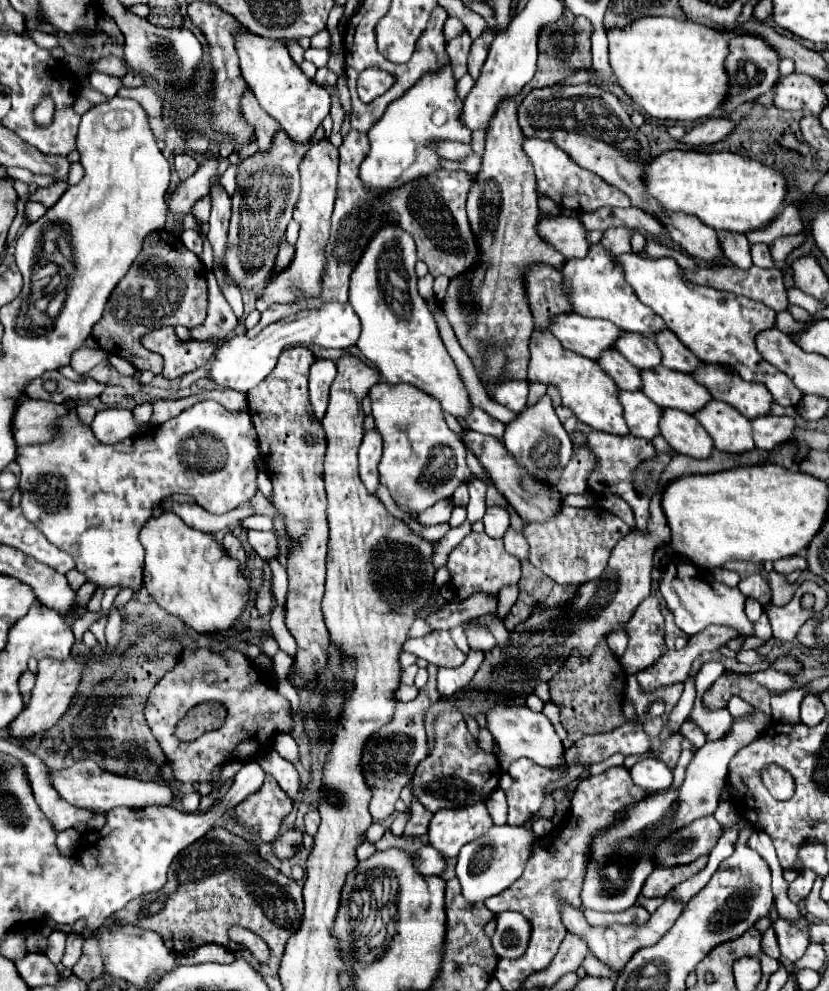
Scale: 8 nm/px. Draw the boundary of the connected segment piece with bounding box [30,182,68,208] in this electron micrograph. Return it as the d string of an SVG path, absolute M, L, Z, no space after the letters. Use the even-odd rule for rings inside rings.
M58 182L58 184L50 184L50 186L46 186L46 188L38 188L30 198L32 200L36 200L36 202L42 202L44 206L54 206L56 202L58 202L58 198L64 194L64 190L68 188L68 184L62 184L62 182Z

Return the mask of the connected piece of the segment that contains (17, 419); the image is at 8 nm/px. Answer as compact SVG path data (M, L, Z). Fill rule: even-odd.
M22 398L14 410L14 442L18 446L38 444L52 438L56 416L66 414L64 404Z

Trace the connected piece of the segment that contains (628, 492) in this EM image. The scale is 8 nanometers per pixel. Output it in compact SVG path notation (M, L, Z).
M558 406L556 408L556 416L560 418L562 426L566 428L568 434L574 434L574 432L582 432L586 436L586 446L590 448L590 452L596 456L596 468L590 472L588 476L588 486L594 494L598 496L608 496L608 494L618 494L622 496L634 510L634 516L636 516L636 528L646 532L648 530L648 520L650 520L650 512L648 512L648 498L646 496L638 496L632 488L632 476L630 472L646 458L652 458L656 454L656 448L652 446L652 442L648 440L642 440L642 438L634 438L632 434L628 436L610 436L606 432L598 432L594 428L588 428L586 424L578 422L578 418L568 410L568 408L562 408Z

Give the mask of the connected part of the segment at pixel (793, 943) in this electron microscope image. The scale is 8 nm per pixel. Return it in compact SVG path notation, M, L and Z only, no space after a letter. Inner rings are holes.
M778 916L772 924L772 928L776 930L776 936L778 936L780 952L792 964L804 956L806 946L810 944L808 932L806 932L806 922L812 922L812 920L806 916L800 922L788 922L788 920Z

